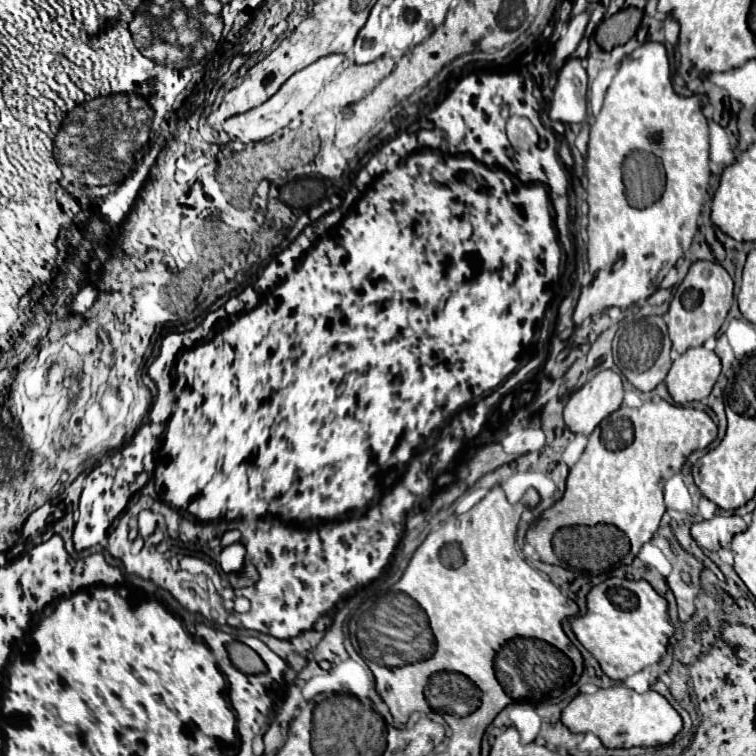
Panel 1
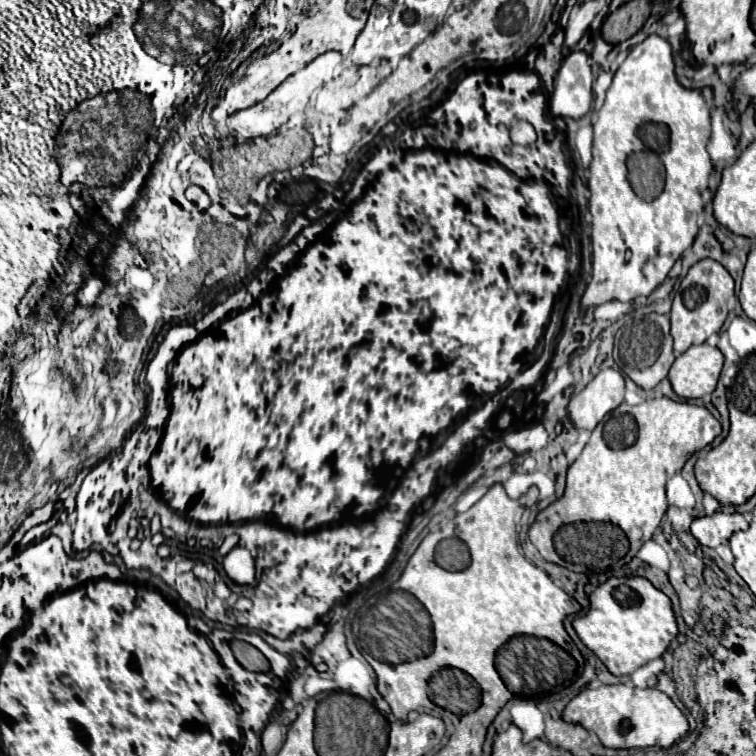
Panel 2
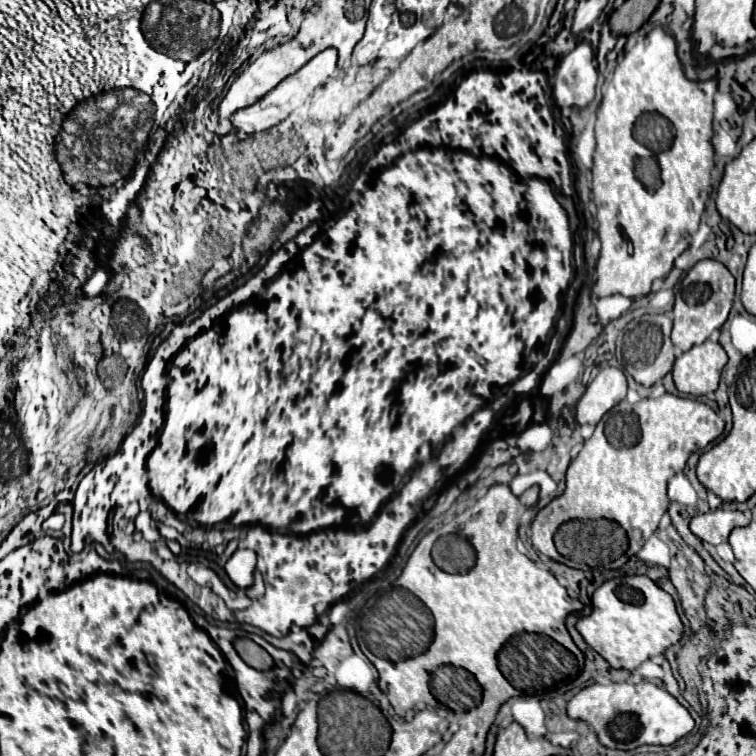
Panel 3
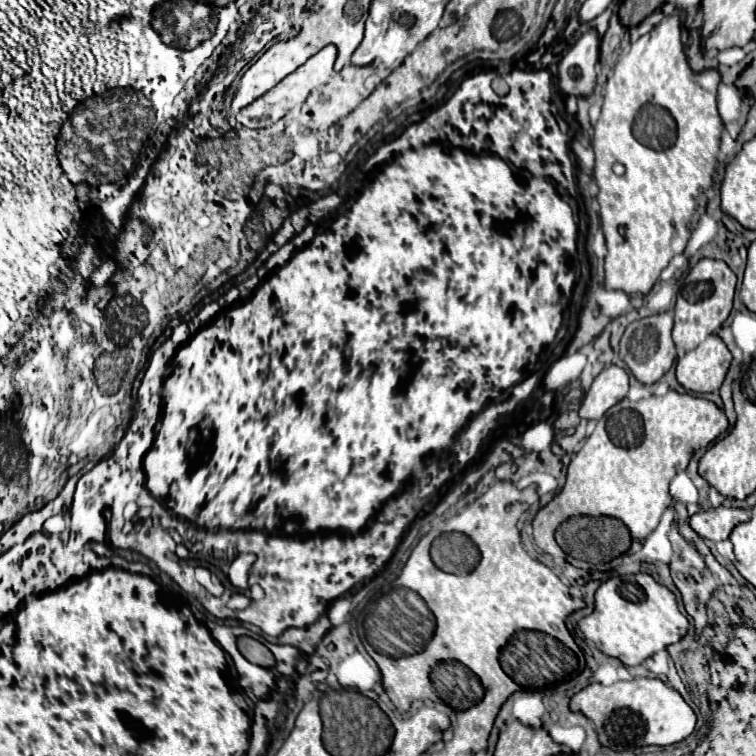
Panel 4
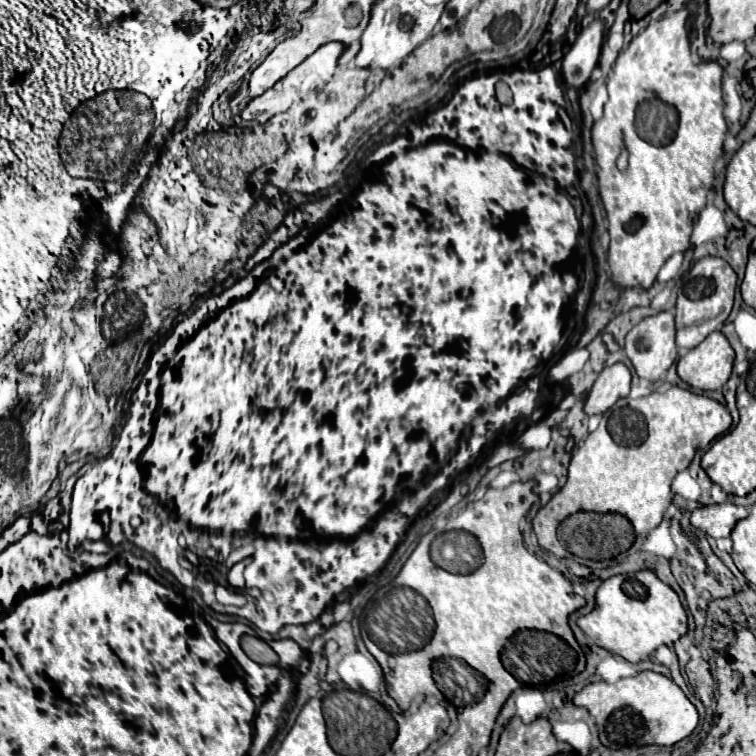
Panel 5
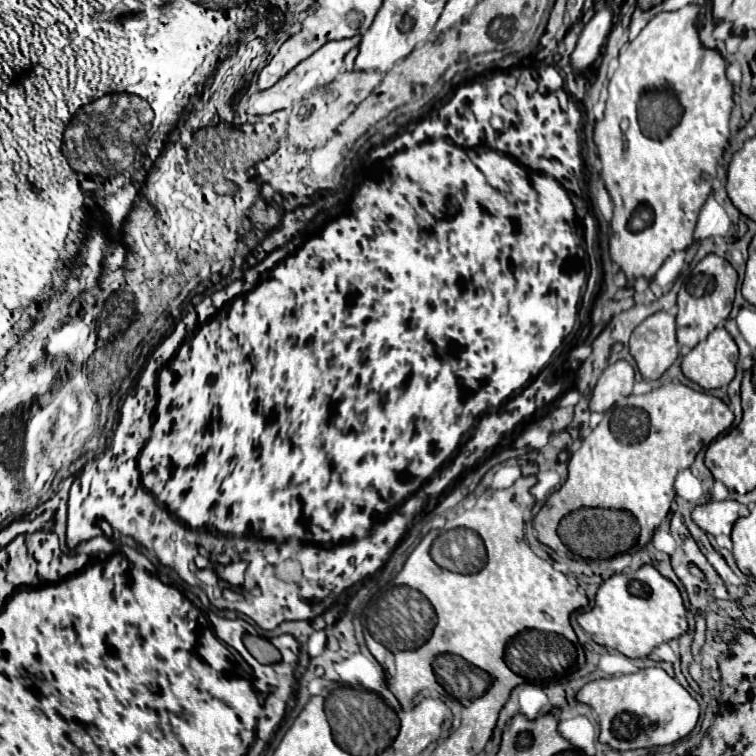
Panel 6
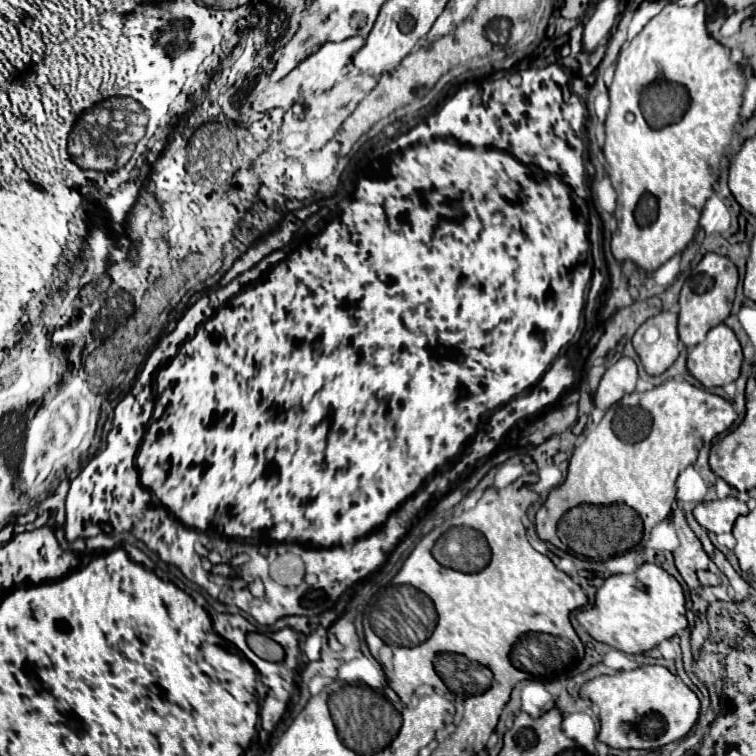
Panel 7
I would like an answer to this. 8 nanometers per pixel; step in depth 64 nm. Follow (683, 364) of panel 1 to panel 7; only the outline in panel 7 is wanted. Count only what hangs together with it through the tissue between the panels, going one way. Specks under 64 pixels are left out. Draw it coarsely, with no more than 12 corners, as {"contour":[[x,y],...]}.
{"contour":[[724,324],[688,352],[688,372],[706,388],[740,374],[740,342]]}

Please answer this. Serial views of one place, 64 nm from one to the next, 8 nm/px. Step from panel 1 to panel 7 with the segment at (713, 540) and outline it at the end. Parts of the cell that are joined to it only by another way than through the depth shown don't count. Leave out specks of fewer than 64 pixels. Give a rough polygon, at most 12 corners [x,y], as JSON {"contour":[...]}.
{"contour":[[732,496],[702,502],[696,522],[714,534],[730,532],[748,506]]}

